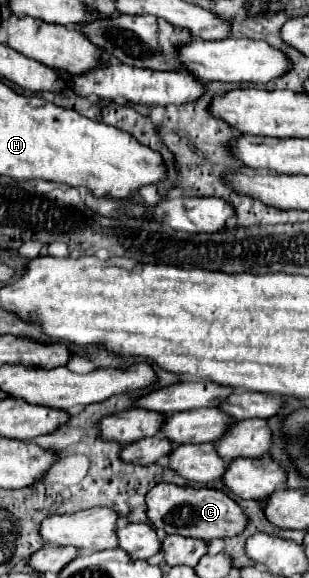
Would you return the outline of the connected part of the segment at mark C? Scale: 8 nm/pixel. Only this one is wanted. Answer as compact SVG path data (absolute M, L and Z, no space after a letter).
M159 482L147 494L147 518L165 534L179 534L199 540L213 540L213 538L231 538L233 534L243 532L245 528L245 514L237 502L233 502L223 490L207 488L207 486L177 486Z

